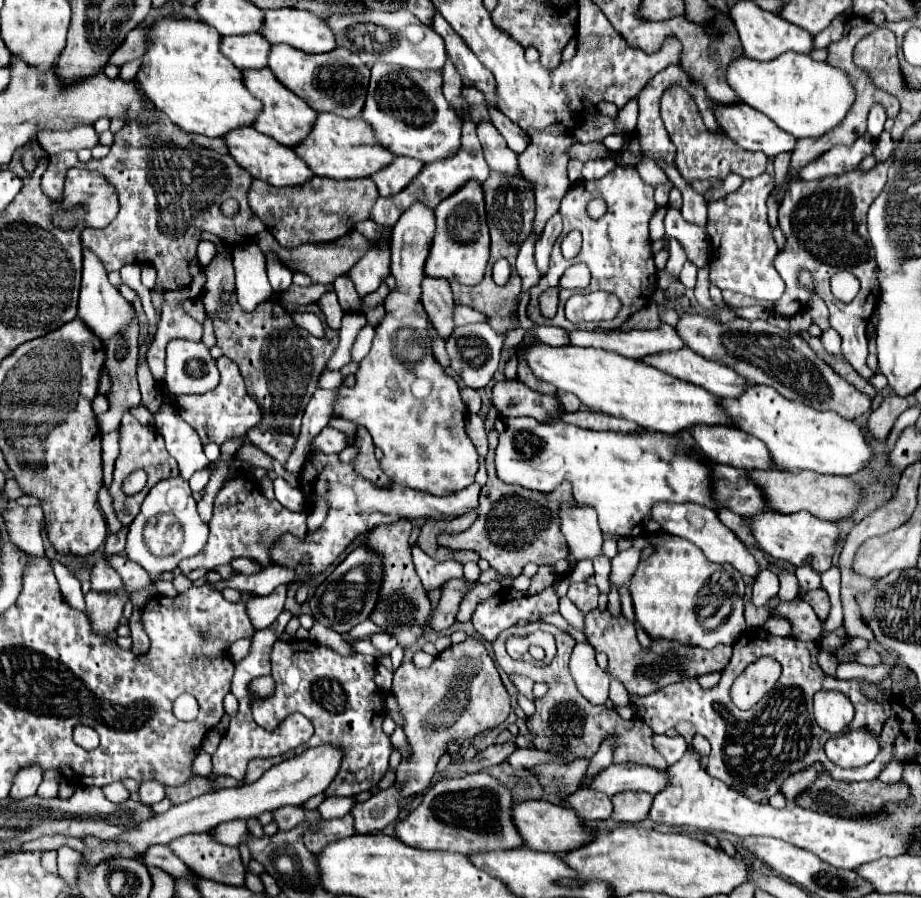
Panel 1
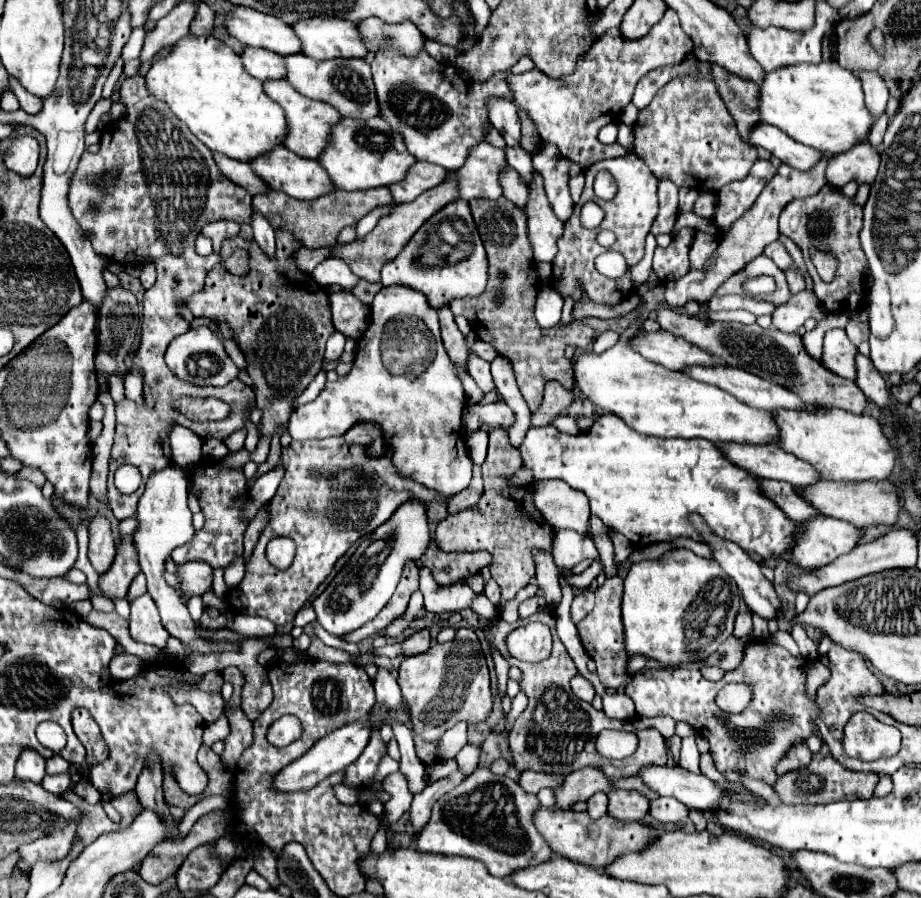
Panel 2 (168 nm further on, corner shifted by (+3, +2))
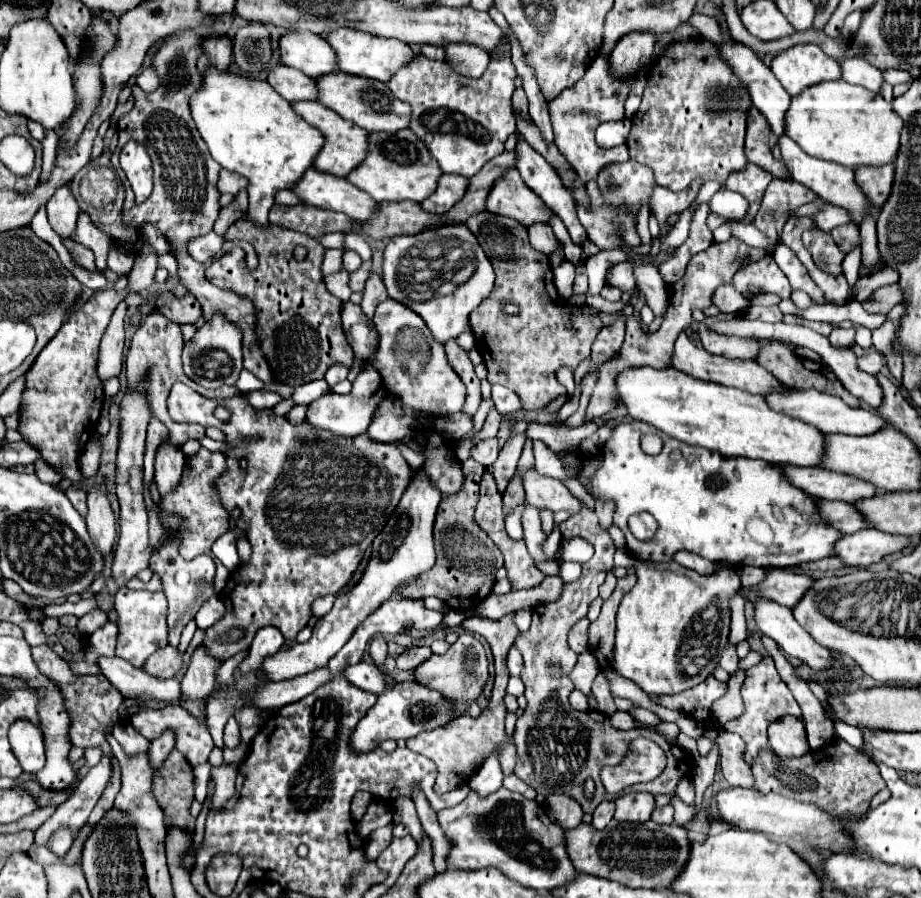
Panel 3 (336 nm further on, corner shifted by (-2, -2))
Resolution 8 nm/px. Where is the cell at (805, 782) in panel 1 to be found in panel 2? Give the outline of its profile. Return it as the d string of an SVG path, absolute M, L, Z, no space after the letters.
M798 742L794 744L776 764L776 774L782 776L784 772L790 772L790 770L796 770L800 766L808 766L810 764L810 756L812 752L808 750L808 746L804 742Z

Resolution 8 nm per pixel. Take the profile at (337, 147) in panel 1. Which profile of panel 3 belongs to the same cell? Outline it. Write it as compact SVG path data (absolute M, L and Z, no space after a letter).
M409 130L397 132L373 132L369 134L369 148L365 160L349 176L345 176L351 184L357 184L363 192L369 192L377 202L397 202L397 200L425 200L435 188L441 176L441 168L429 156L425 144Z

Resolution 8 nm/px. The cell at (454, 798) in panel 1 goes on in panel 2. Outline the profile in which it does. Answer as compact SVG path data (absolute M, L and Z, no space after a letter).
M478 768L460 786L456 786L452 792L448 792L434 804L430 824L426 824L424 832L418 836L418 850L430 854L474 858L484 862L492 876L506 878L516 870L538 866L542 862L548 862L554 856L552 848L546 844L546 840L534 826L534 814L538 812L538 808L540 808L538 798L534 794L524 792L520 784L514 782L512 778L496 776L488 772L488 768Z

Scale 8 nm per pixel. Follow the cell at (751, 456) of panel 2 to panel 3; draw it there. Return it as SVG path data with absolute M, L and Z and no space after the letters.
M781 464L783 476L793 482L797 488L803 492L811 494L813 498L825 498L825 500L843 500L843 502L853 502L861 498L875 496L881 492L869 482L857 480L853 476L841 474L841 472L831 472L821 466L817 468L793 468L791 464Z

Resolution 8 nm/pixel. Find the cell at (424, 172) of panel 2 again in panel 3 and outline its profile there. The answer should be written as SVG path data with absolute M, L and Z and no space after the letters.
M443 174L441 180L437 182L437 192L433 192L433 196L425 198L421 202L421 208L425 208L425 212L429 212L429 214L441 214L441 212L449 210L457 200L463 198L465 188L467 188L465 176Z

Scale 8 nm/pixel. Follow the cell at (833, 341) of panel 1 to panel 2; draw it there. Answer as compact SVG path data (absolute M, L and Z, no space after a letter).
M836 328L826 332L822 364L850 382L856 382L856 352L858 348L848 340L844 330Z

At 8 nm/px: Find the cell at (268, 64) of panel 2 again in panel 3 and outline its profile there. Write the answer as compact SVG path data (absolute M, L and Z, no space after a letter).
M279 64L271 72L267 72L267 82L289 102L317 100L315 82L301 70L289 68L285 64Z

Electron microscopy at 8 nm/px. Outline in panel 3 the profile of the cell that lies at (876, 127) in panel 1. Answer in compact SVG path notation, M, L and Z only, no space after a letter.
M853 56L853 58L847 58L841 62L841 70L843 70L843 78L849 80L849 84L861 84L871 92L881 94L881 86L885 80L883 80L883 72L879 68Z

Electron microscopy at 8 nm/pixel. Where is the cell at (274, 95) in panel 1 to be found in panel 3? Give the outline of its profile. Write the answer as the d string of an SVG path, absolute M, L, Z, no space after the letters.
M301 100L297 104L293 104L293 110L305 120L309 122L311 126L315 126L323 138L325 138L325 144L323 148L319 150L319 154L315 156L313 160L313 166L321 172L329 172L329 174L335 174L335 176L347 176L363 158L365 158L365 150L367 150L367 130L355 126L353 122L347 122L345 118L341 118L337 112L329 110L327 106L319 104L319 102L313 102L313 100Z

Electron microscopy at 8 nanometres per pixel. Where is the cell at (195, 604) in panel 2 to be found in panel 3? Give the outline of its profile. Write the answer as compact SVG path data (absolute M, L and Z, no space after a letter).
M192 619L183 629L181 634L181 639L179 643L179 650L185 652L189 646L190 641L192 640L194 633L198 629L196 622Z

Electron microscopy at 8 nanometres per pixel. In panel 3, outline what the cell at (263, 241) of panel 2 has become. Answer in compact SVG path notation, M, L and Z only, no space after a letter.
M207 66L189 106L211 156L225 170L237 172L249 180L247 214L255 226L267 228L267 214L273 206L275 192L291 188L301 174L313 166L313 158L323 146L321 132L297 116L291 104L265 80L237 74L231 68L221 72L217 66Z

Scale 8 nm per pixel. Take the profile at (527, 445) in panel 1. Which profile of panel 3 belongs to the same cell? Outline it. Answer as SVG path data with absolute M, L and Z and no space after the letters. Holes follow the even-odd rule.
M621 422L613 426L611 438L605 442L605 458L601 466L589 478L589 494L595 500L615 502L613 522L617 528L623 530L627 538L627 548L639 560L647 562L669 562L677 550L695 552L707 560L729 560L731 564L751 564L751 566L795 566L799 562L811 562L825 556L833 556L833 544L841 538L841 532L827 526L823 520L817 520L817 512L813 506L813 498L781 476L781 468L765 464L765 460L729 460L723 458L719 452L709 452L707 448L697 448L683 444L665 432L645 424L645 422ZM655 434L663 440L663 450L659 456L649 456L641 450L641 436ZM681 450L683 460L671 462L669 452ZM649 512L657 520L659 528L651 540L637 540L627 520L631 514ZM751 516L759 516L767 520L767 524L747 524Z

